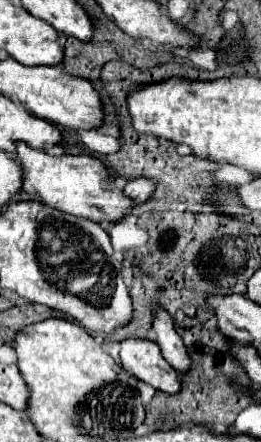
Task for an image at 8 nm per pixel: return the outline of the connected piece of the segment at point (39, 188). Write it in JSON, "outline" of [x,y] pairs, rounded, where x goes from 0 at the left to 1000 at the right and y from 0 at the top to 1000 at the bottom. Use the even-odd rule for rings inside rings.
{"outline":[[[61,324],[61,355],[92,396],[92,437],[153,446],[184,468],[352,500],[444,500],[521,468],[460,428],[421,423],[398,369],[345,351],[192,351],[100,324]]]}

